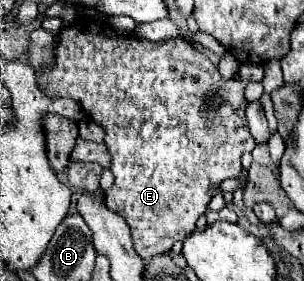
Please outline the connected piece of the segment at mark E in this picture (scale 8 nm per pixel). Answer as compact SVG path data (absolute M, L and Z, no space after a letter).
M77 20L71 26L63 28L59 32L57 48L55 50L57 50L57 62L55 62L55 66L51 70L45 70L45 72L37 74L37 84L51 98L63 98L63 96L73 98L75 102L79 102L83 106L83 110L97 124L101 124L105 128L105 132L107 132L105 134L105 144L111 150L111 158L113 158L113 164L111 164L109 170L115 176L115 184L105 192L105 204L107 204L109 210L121 214L127 220L127 224L131 228L131 236L133 236L133 244L135 244L137 254L145 262L151 262L153 256L165 252L165 250L171 250L171 246L173 246L175 240L183 240L189 232L195 230L197 218L207 210L209 200L219 192L219 186L221 186L221 182L225 178L241 174L241 170L243 170L241 168L241 154L255 148L255 140L253 140L253 136L251 136L251 132L247 128L247 118L245 118L247 102L243 102L245 100L243 92L245 92L245 86L249 82L259 82L263 78L263 68L261 66L241 64L239 78L225 80L219 74L219 68L203 52L199 52L195 46L191 46L183 38L171 38L171 40L165 40L165 42L151 42L151 40L145 40L145 38L137 38L133 34L119 34L109 24L99 24L95 20Z

